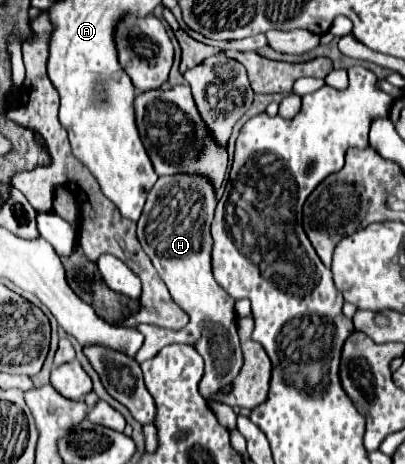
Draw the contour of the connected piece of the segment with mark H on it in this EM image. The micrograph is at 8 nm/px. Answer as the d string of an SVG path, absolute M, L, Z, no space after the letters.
M163 176L147 194L143 214L137 222L137 238L143 250L147 252L165 286L169 288L173 302L187 312L189 324L177 332L163 330L152 324L139 324L137 328L145 336L145 344L135 354L135 360L139 364L143 360L149 360L167 344L181 343L193 346L205 360L205 374L199 384L201 394L209 394L211 390L223 388L239 374L243 366L233 308L235 300L227 296L227 292L223 292L223 288L215 282L211 272L213 240L209 226L213 222L215 204L215 188L211 188L211 182L203 180L203 176Z

